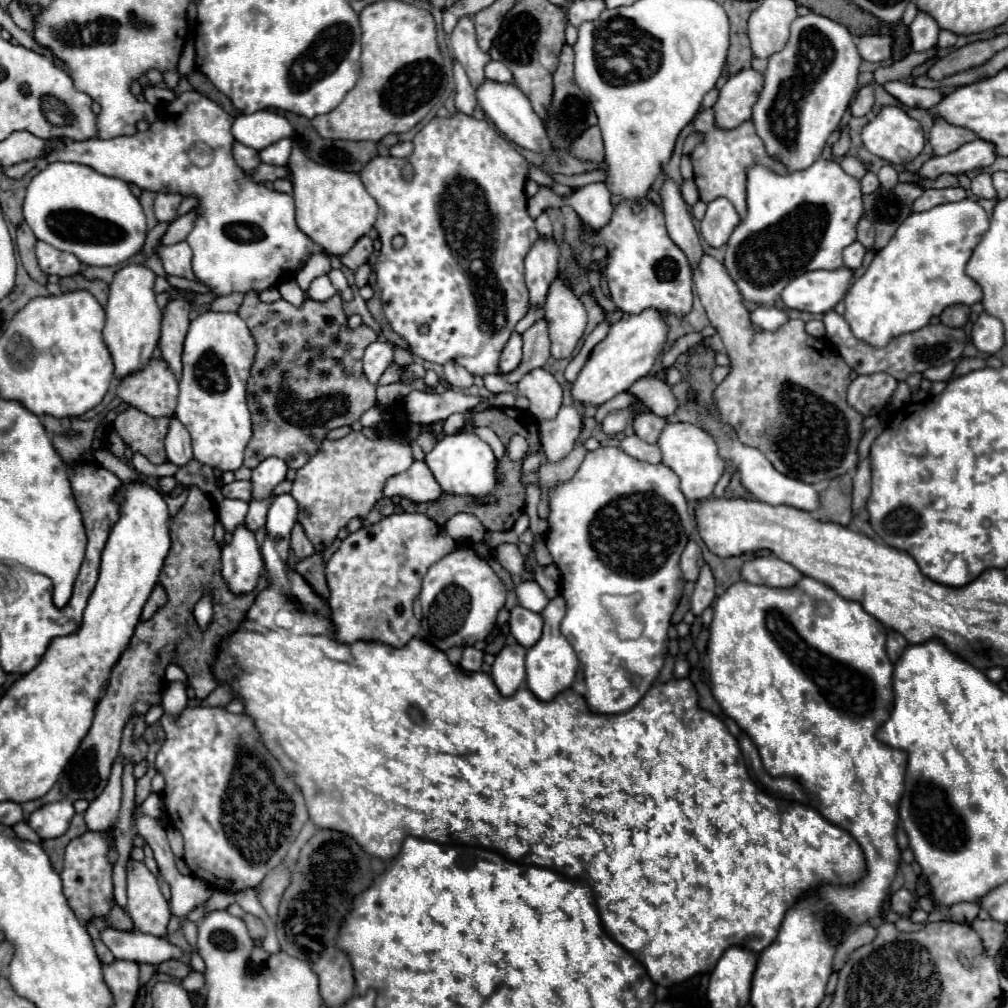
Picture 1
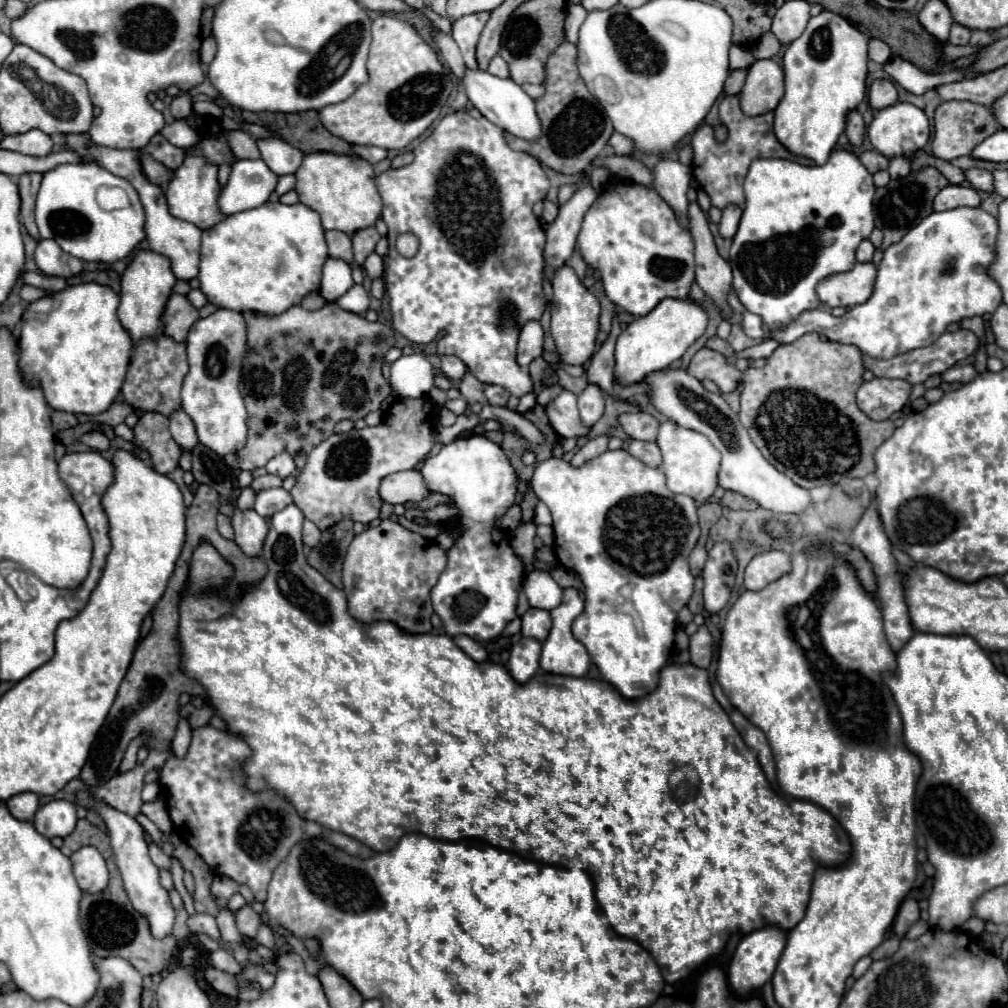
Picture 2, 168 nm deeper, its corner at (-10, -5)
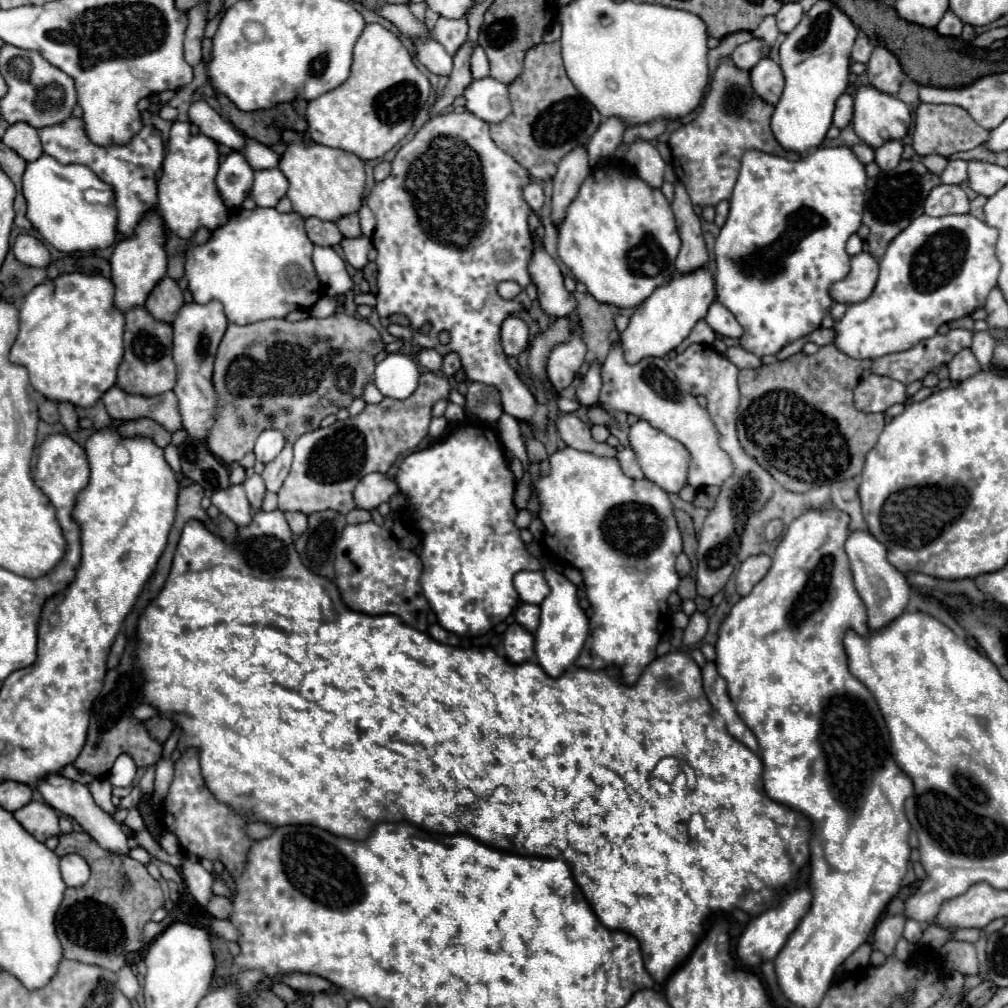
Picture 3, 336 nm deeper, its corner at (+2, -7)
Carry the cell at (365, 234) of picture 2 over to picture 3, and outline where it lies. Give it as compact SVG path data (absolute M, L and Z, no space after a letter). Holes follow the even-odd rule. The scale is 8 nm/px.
M350 213L350 215L340 217L340 221L336 221L336 225L344 237L360 237L362 235L358 213Z

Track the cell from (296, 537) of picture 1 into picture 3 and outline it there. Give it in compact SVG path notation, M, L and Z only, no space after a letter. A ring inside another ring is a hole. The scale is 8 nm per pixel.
M286 511L284 517L286 517L286 521L288 521L288 525L290 525L290 529L292 529L294 535L302 535L304 529L308 527L308 521L306 521L306 515L304 515L304 513Z

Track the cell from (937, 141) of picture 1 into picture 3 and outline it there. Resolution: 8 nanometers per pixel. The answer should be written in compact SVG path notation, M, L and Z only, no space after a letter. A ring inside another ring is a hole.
M920 103L916 109L916 123L912 131L912 147L918 155L938 153L942 157L950 157L958 151L970 151L982 143L986 143L990 133L980 127L966 109L958 105L928 105Z

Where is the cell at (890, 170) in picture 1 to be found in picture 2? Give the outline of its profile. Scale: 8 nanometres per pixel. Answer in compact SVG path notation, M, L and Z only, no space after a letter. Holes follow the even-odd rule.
M894 157L894 159L890 159L888 173L890 173L892 179L902 179L904 175L910 173L910 161L904 159L904 157Z

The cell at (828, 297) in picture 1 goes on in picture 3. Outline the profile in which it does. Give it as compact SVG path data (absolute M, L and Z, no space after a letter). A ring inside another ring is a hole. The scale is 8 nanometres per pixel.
M860 251L856 257L852 257L850 275L834 283L830 295L834 301L846 305L864 301L870 297L872 289L876 287L876 277L878 277L878 261L870 253Z

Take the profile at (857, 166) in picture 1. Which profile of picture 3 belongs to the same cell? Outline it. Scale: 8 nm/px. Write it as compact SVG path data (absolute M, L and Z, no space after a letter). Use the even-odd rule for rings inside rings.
M858 143L852 147L852 151L856 153L856 157L866 165L870 161L874 161L874 149L870 145L864 145L864 143Z

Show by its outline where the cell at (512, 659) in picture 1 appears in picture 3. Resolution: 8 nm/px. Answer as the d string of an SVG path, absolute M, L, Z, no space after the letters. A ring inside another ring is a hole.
M508 625L504 633L504 651L508 661L524 663L534 659L534 635L528 633L522 625Z

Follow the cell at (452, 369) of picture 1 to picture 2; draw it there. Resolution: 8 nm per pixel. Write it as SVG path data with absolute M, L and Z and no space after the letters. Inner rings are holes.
M444 355L442 357L442 373L452 381L462 381L466 375L466 365L458 357Z

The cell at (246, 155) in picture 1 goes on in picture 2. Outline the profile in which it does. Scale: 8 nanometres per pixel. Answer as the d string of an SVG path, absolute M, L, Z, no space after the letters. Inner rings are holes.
M228 131L230 147L236 159L260 159L260 151L256 151L256 141L244 131Z

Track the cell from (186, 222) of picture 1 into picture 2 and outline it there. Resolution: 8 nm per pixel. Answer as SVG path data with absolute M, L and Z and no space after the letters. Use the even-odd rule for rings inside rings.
M238 159L224 191L218 197L218 209L222 215L232 215L260 207L268 201L276 185L278 175L272 175L262 159Z

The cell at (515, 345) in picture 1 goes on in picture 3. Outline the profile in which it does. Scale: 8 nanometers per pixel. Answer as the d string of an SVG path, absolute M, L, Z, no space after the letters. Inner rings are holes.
M506 317L502 323L500 339L506 355L518 355L528 349L528 325L520 317Z

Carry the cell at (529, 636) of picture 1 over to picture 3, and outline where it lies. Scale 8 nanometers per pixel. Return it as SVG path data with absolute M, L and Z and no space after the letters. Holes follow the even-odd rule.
M522 603L516 611L516 621L528 629L528 631L536 631L538 629L538 623L540 623L540 605L528 605L528 603Z

